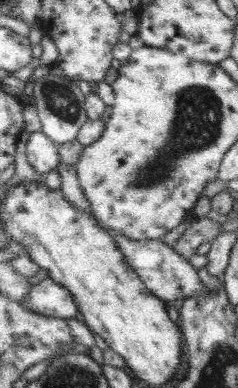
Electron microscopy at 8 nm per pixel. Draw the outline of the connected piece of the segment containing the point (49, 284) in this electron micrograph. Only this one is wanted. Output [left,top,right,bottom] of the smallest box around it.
[20,277,79,322]

